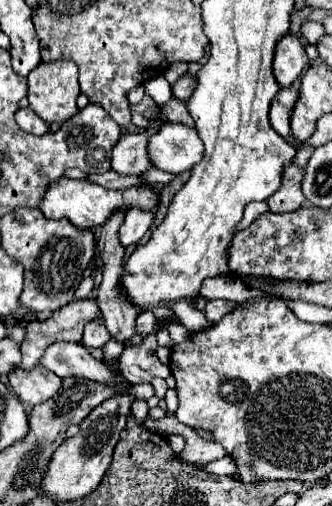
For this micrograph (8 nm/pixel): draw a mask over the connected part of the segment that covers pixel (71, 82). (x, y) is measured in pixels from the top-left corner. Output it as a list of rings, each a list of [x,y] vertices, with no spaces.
[[[61,60],[61,62],[51,62],[45,64],[41,62],[29,76],[27,76],[27,98],[29,98],[29,106],[31,110],[47,124],[63,124],[65,120],[73,118],[77,114],[77,96],[81,94],[79,90],[79,82],[77,82],[77,66]]]

